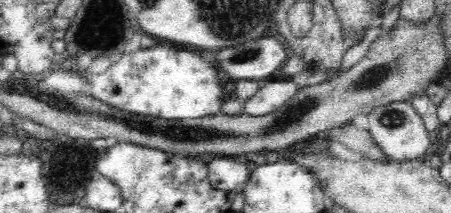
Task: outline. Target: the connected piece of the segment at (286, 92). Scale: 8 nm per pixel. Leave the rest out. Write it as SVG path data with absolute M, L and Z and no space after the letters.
M268 80L262 88L244 102L246 115L262 116L285 105L297 93L296 86L290 81Z

